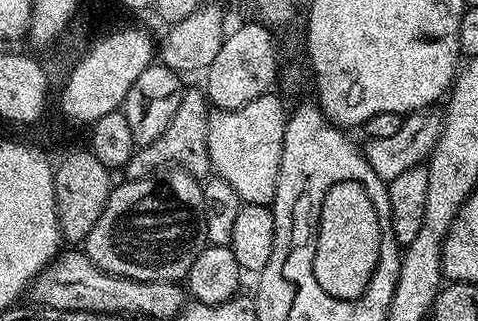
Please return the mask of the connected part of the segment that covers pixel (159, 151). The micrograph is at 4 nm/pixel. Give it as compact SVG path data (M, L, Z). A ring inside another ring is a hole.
M186 88L181 94L181 102L179 108L175 110L175 116L171 118L171 123L167 123L167 131L163 131L163 135L159 135L155 143L140 146L134 152L123 170L128 180L143 179L166 167L176 167L182 174L198 179L208 178L213 173L213 164L207 151L207 127L211 102L208 96L200 88L198 89Z

